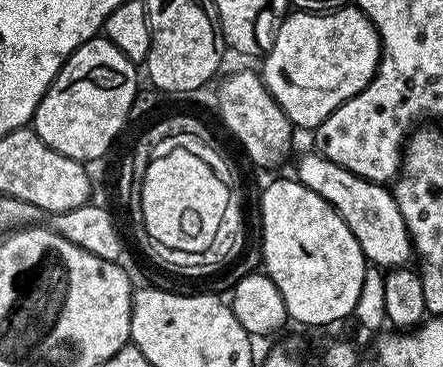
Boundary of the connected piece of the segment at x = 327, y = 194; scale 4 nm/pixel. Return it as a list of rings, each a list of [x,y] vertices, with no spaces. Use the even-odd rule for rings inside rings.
[[[318,151],[310,152],[305,154],[299,161],[299,173],[297,173],[299,182],[305,187],[309,187],[309,191],[321,195],[321,199],[328,201],[337,211],[337,215],[341,215],[345,227],[349,227],[349,231],[353,231],[353,239],[357,239],[364,257],[372,266],[378,266],[383,271],[406,266],[410,262],[407,260],[412,260],[413,246],[411,237],[407,234],[405,219],[401,219],[401,211],[395,202],[394,192],[386,184],[367,181],[363,177],[345,171],[337,163],[325,159]]]

